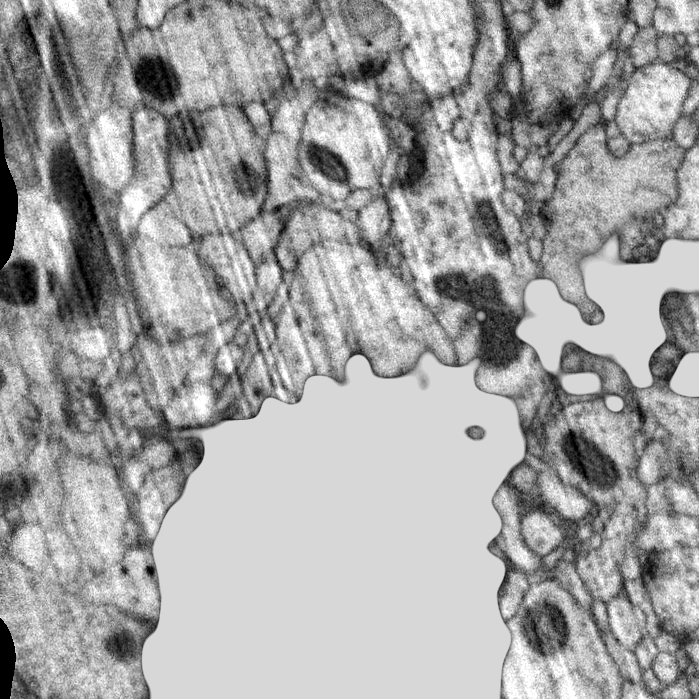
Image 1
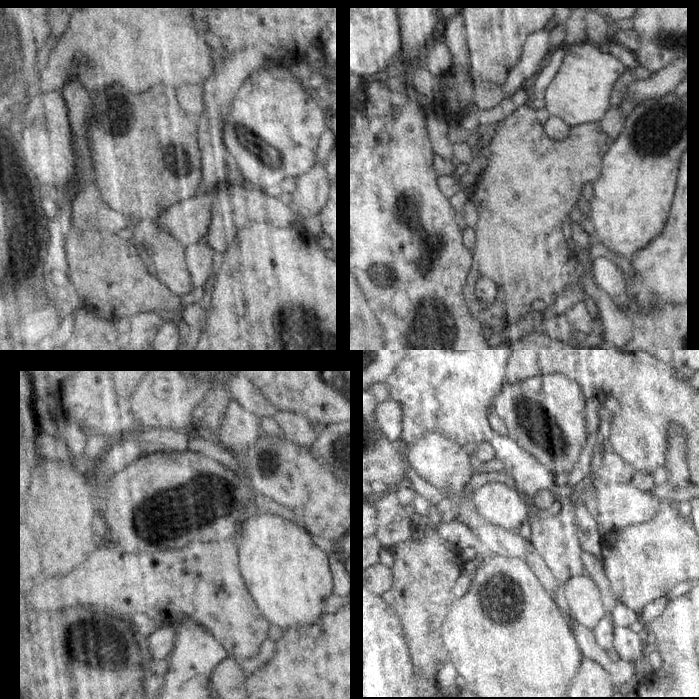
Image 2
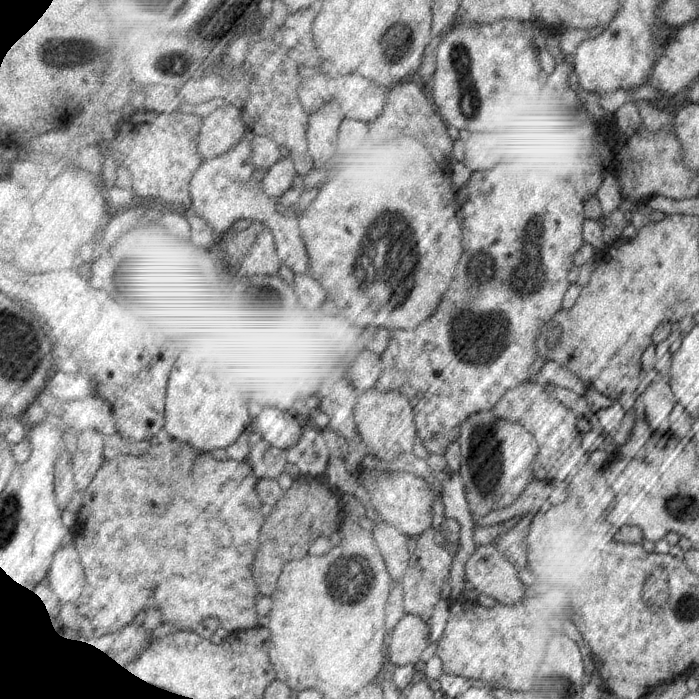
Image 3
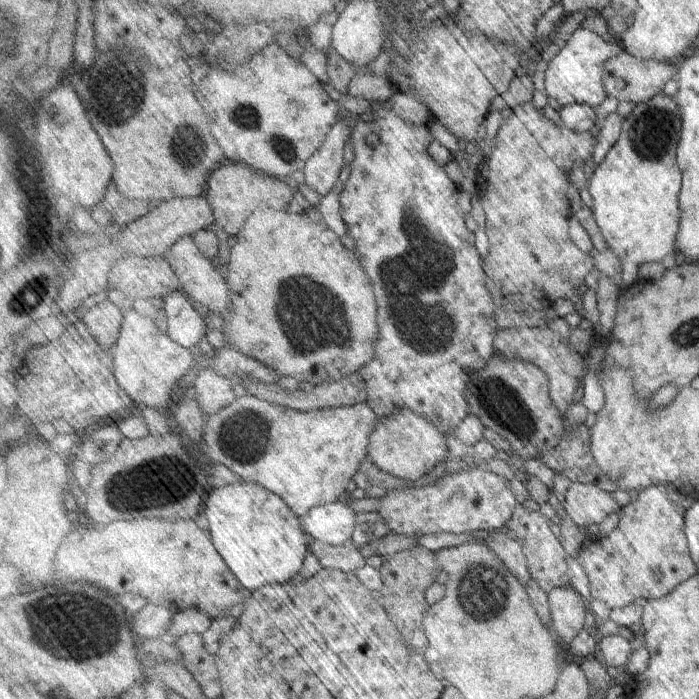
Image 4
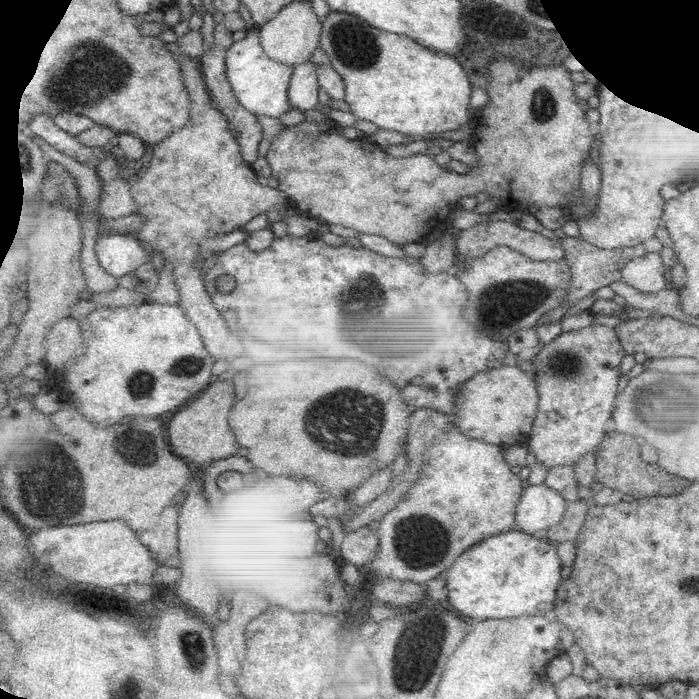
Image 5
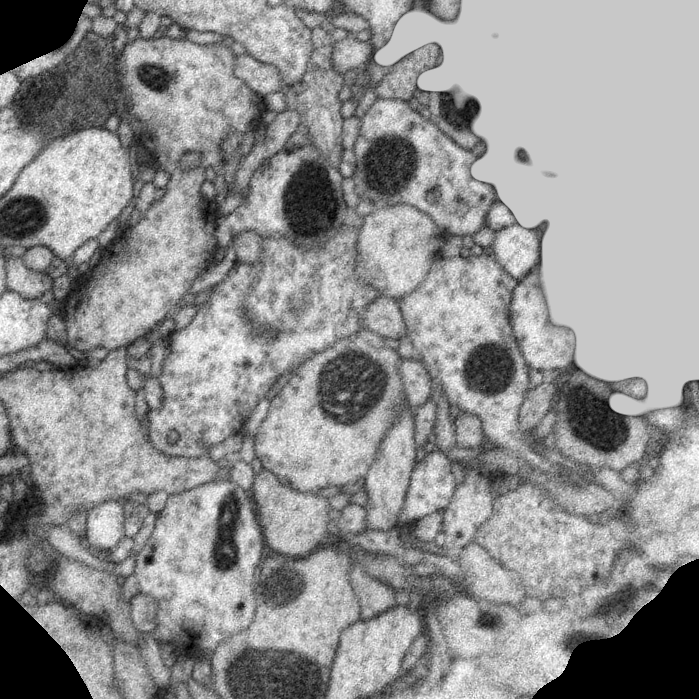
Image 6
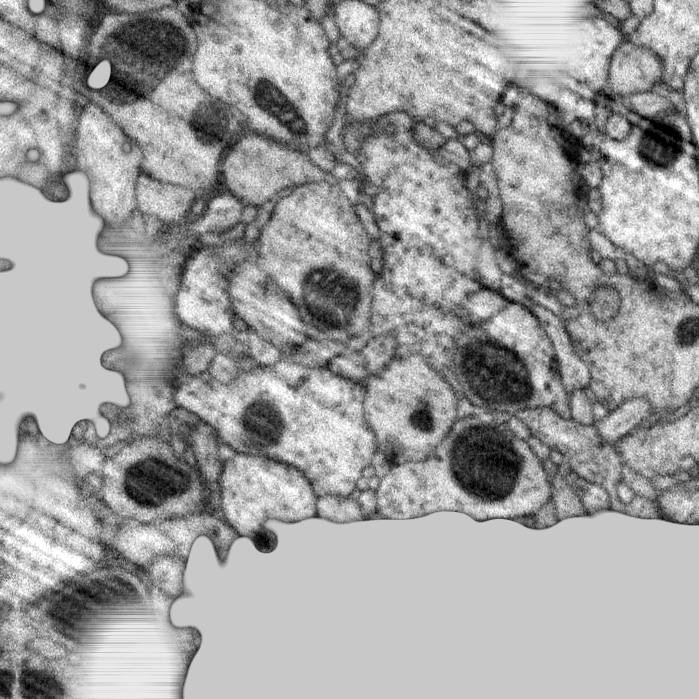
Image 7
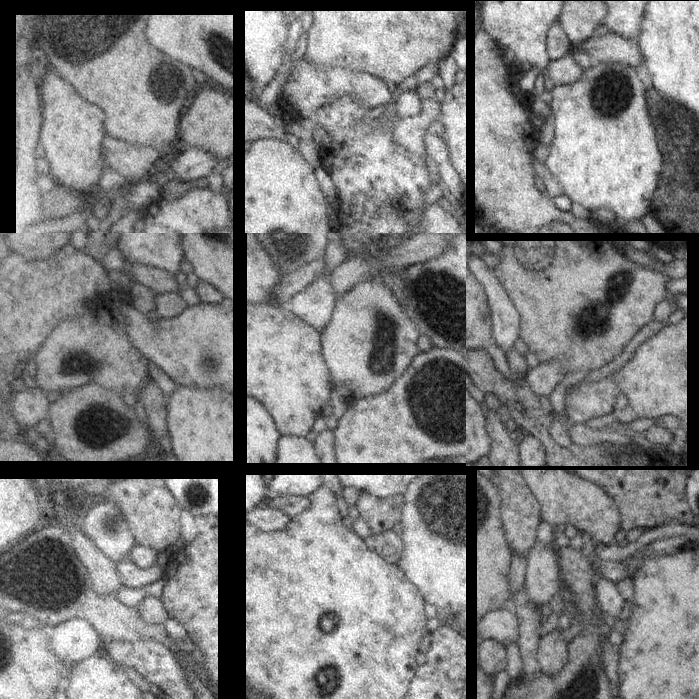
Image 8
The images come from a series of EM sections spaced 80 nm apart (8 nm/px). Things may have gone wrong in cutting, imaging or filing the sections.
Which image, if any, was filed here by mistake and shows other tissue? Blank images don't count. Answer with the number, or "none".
none

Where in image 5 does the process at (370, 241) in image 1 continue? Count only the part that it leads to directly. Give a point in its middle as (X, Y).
(197, 184)

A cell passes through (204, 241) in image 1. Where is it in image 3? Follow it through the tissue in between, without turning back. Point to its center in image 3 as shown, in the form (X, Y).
(325, 125)

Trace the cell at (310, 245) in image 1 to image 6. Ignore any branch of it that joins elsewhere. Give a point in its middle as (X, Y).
(291, 521)

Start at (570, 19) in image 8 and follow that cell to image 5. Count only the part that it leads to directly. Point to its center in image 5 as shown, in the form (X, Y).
(292, 37)

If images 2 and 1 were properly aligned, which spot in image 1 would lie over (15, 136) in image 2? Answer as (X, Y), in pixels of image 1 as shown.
(83, 149)

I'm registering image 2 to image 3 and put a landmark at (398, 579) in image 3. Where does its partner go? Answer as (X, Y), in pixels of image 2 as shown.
(536, 565)

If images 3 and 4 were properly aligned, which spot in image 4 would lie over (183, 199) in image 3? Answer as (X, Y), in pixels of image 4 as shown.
(119, 403)

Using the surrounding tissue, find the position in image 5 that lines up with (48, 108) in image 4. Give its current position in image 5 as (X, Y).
(40, 553)

